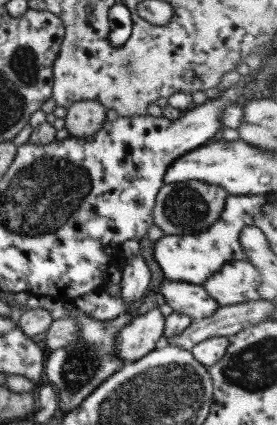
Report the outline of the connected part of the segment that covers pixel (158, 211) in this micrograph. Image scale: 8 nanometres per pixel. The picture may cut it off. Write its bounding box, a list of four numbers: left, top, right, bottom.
[152,180,227,236]

